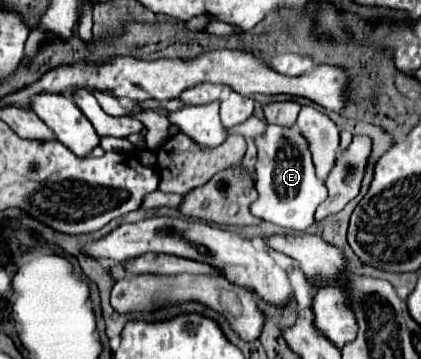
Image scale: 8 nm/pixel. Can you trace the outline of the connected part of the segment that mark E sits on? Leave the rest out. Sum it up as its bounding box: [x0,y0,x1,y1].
[250,124,328,230]

